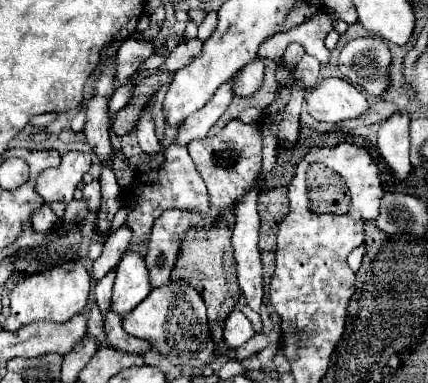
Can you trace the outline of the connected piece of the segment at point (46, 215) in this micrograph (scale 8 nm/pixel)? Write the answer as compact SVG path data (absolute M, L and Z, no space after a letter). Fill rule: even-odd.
M41 205L41 209L37 209L37 213L33 213L33 217L29 219L29 225L35 233L47 233L51 231L61 219L55 217L55 213L47 207L47 205Z

